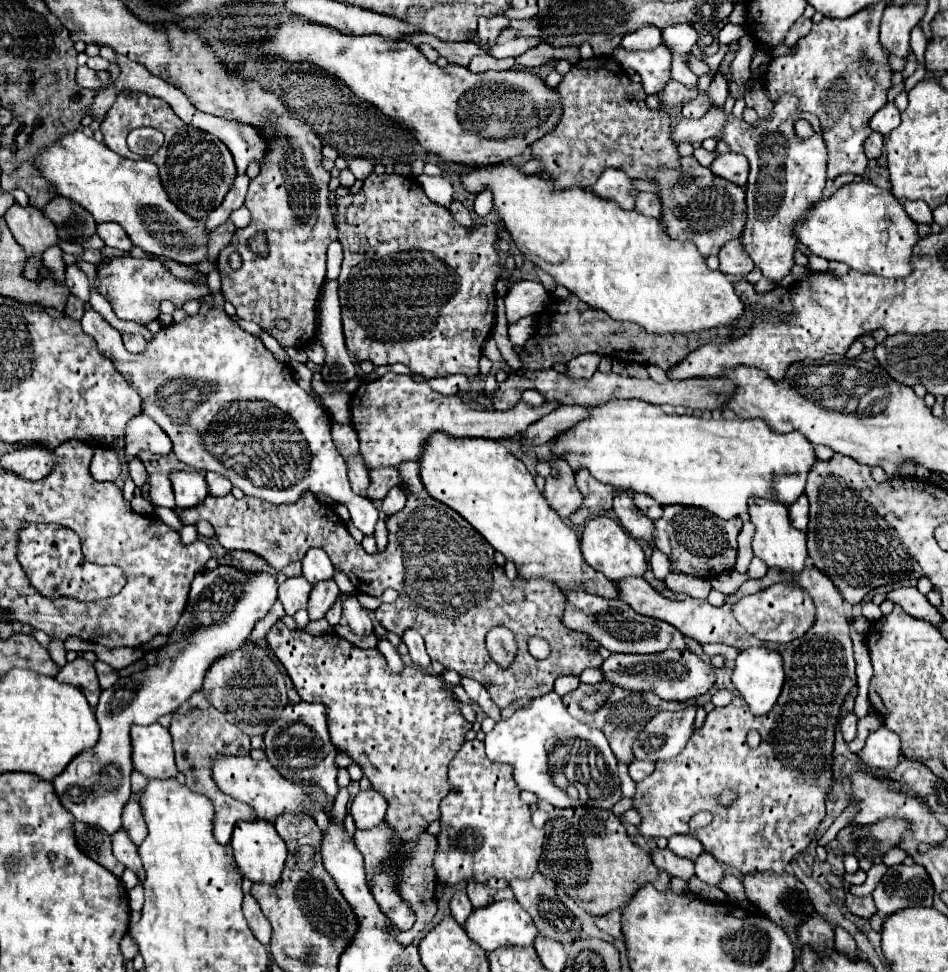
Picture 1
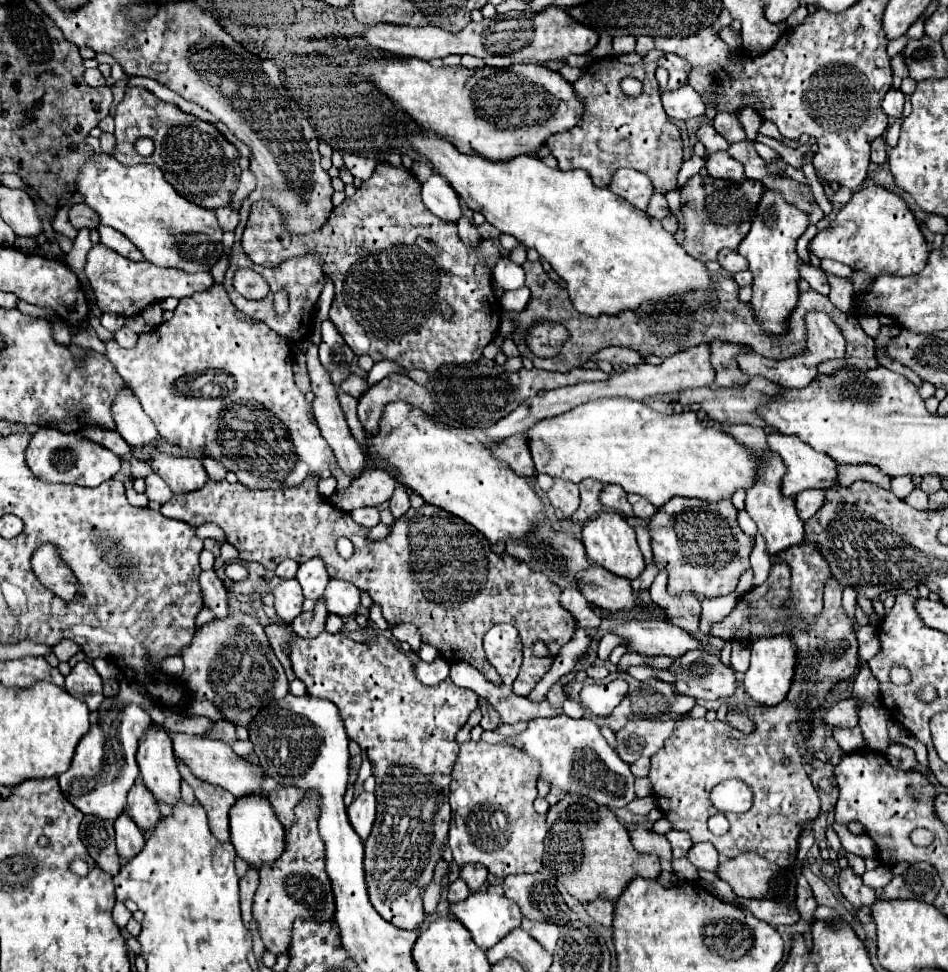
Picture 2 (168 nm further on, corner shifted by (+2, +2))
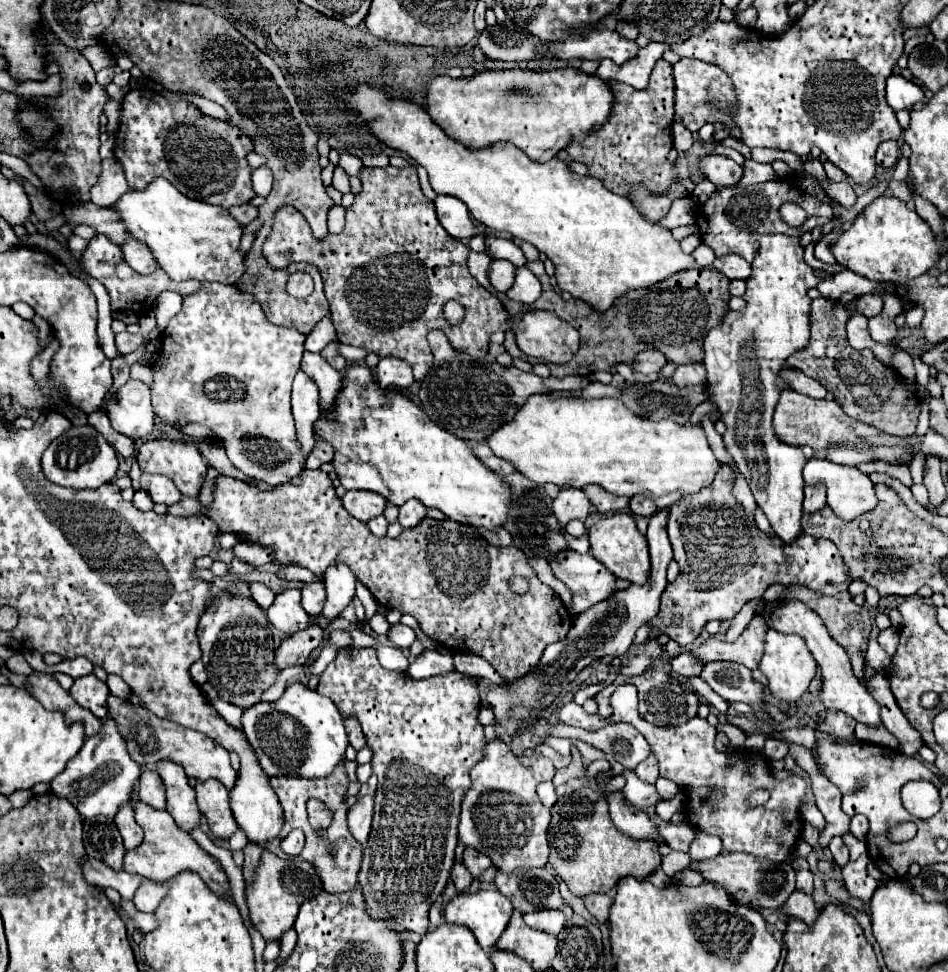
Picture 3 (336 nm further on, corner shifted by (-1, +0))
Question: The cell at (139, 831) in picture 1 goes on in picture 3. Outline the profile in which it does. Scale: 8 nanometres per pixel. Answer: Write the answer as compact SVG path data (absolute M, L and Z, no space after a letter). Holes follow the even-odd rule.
M144 770L140 780L138 780L138 798L140 802L162 810L166 806L166 796L164 796L164 784L152 770Z

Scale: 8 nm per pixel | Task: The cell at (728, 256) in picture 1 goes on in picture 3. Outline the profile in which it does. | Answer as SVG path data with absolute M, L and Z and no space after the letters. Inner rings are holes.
M726 254L726 256L716 258L714 260L714 268L720 270L730 280L734 280L734 278L746 280L750 276L750 272L752 272L750 264L742 256L738 256L738 254Z

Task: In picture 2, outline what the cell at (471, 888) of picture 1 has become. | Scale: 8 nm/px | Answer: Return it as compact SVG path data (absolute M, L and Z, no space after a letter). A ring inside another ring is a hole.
M465 864L461 868L461 878L467 882L471 892L477 892L487 880L487 870L481 864Z

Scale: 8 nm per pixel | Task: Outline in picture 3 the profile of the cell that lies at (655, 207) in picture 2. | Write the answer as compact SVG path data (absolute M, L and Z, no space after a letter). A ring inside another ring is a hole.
M676 198L664 218L660 218L660 224L666 228L676 228L676 226L688 226L694 222L694 212L690 216L690 210L694 208L692 198Z

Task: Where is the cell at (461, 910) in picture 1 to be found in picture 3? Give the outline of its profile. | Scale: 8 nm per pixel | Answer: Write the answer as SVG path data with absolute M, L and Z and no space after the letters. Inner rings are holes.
M456 862L456 864L454 864L452 874L450 874L450 880L454 882L454 886L456 886L458 892L466 892L466 890L470 888L470 884L472 884L472 876L470 876L470 872L464 868L462 862Z

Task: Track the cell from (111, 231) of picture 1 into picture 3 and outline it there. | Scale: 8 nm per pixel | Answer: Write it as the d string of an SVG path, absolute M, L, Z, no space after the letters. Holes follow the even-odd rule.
M128 238L124 244L120 244L120 250L124 254L124 260L140 274L150 274L154 272L158 266L152 260L152 254L148 252L148 248L144 248L144 244L140 244L138 240Z

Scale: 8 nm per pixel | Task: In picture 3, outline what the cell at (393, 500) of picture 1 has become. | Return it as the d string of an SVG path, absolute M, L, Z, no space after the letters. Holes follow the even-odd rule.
M408 500L400 506L400 516L398 522L402 524L402 528L412 528L416 524L420 524L420 520L426 516L426 506L420 500Z

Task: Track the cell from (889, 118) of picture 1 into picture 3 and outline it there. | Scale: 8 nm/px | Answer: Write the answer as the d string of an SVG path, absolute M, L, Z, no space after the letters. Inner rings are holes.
M892 74L886 80L886 98L888 106L894 112L898 112L898 110L908 110L912 104L924 100L924 92L914 82L908 82L906 78Z

